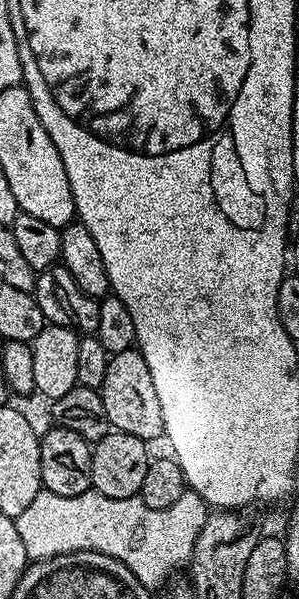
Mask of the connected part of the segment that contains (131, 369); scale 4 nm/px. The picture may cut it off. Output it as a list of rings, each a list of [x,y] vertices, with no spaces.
[[[137,349],[116,352],[109,356],[108,373],[100,388],[104,401],[104,413],[115,431],[132,433],[147,441],[161,440],[164,435],[164,417],[160,413],[160,397],[156,397],[156,385],[152,385],[152,373],[148,373],[148,361]]]

